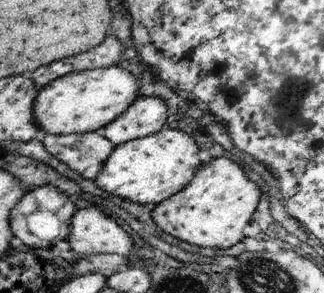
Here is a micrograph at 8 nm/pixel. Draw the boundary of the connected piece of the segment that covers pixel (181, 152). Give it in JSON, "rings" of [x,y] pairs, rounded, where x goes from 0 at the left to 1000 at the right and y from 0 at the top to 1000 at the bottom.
{"rings":[[[500,440],[454,468],[355,498],[327,563],[287,618],[333,662],[364,666],[401,689],[485,700],[574,642],[593,604],[602,604],[630,560],[611,543],[614,512],[599,474],[577,454]]]}

